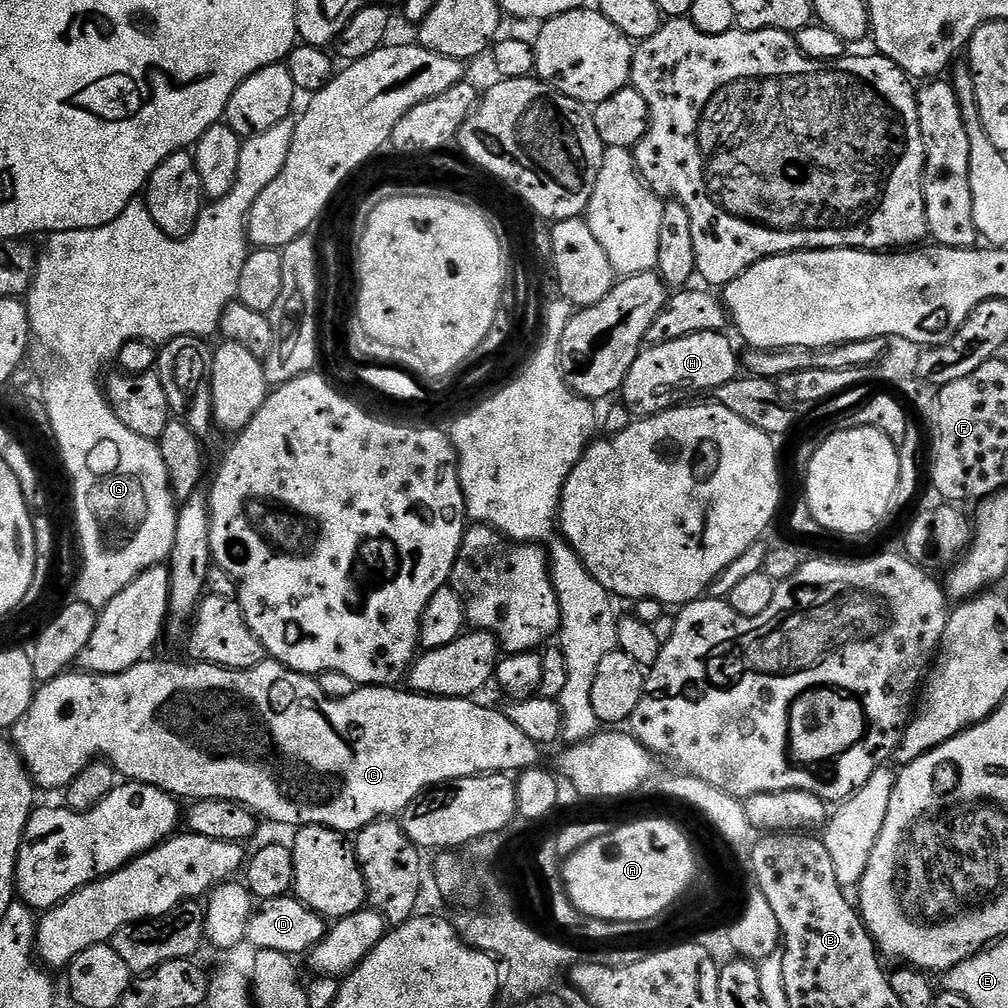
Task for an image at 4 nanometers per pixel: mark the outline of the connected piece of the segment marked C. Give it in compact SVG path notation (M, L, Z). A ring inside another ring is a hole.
M149 658L135 664L117 676L94 676L83 670L68 670L64 675L52 680L43 681L37 687L36 697L32 699L30 710L22 714L15 726L10 730L10 739L16 746L24 765L34 781L35 787L67 789L68 783L75 778L86 765L99 757L116 769L125 781L138 784L149 784L169 792L174 797L188 802L197 800L229 800L238 802L243 808L255 812L257 817L273 820L276 824L323 824L336 832L355 834L370 826L375 820L395 817L416 799L438 784L448 780L457 780L467 776L483 776L485 772L515 773L517 770L535 768L541 763L541 745L535 744L503 711L495 712L492 708L483 708L472 698L463 700L446 700L443 696L421 696L411 690L403 690L396 686L360 686L350 698L330 698L322 694L319 679L306 676L303 672L291 672L287 666L277 660L266 658L258 666L250 670L235 672L232 668L219 668L213 664L187 662L188 664L163 664L160 660Z

